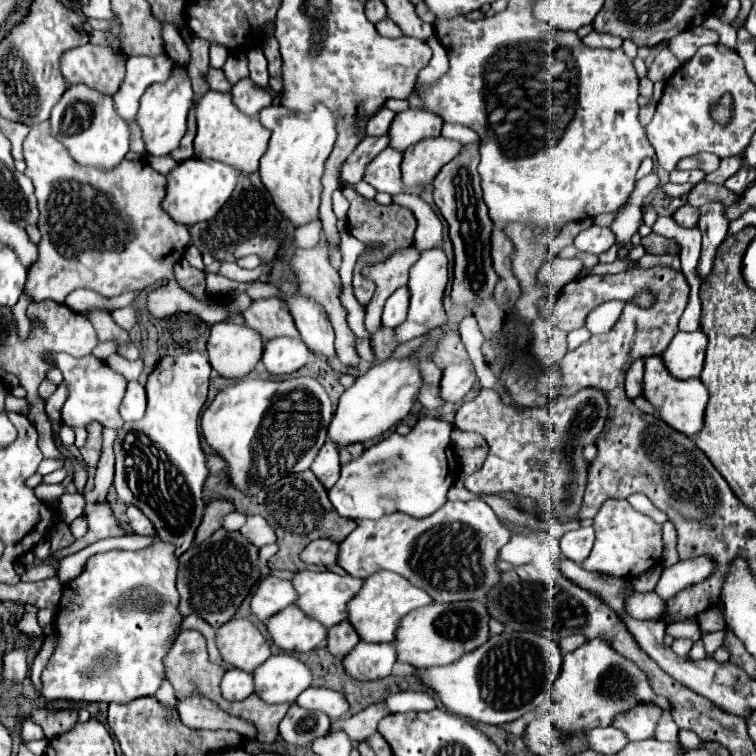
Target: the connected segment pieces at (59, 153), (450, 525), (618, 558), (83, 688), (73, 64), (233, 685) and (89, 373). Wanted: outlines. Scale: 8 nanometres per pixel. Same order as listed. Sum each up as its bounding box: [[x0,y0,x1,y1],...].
[[24,123,190,303],[338,499,510,603],[582,499,664,579],[42,541,180,703],[60,43,126,95],[222,669,254,701],[44,353,126,429]]

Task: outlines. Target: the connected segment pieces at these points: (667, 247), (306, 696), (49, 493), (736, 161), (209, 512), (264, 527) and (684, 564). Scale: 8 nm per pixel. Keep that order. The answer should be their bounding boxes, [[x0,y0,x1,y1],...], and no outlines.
[[640,233,680,255],[298,687,350,719],[34,483,64,503],[706,155,744,185],[194,501,234,545],[240,517,276,547],[655,557,714,600]]

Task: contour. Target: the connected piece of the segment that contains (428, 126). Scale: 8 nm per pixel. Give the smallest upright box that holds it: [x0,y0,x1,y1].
[388,109,442,151]

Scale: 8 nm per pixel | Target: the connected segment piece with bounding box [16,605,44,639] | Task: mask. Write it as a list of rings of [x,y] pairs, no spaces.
[[[26,605],[26,613],[22,615],[22,619],[18,621],[18,631],[20,633],[24,633],[26,637],[30,637],[30,639],[40,639],[44,633],[42,633],[42,629],[40,629],[40,625],[38,625],[38,621],[36,621],[36,613],[38,613],[38,609],[36,607],[32,607],[32,605]]]

